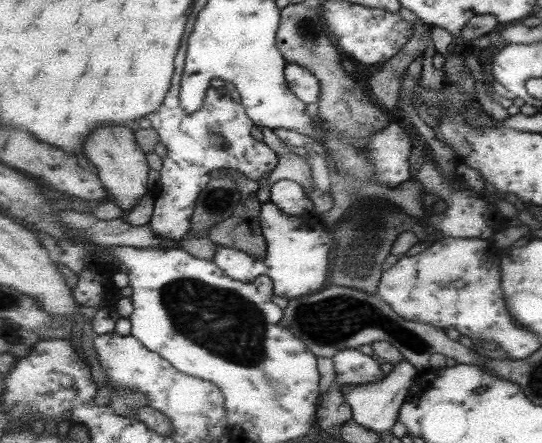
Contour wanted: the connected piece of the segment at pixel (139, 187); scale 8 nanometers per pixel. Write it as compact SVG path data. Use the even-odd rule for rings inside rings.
M103 126L93 132L86 146L86 154L99 168L99 176L111 192L111 199L124 210L124 217L126 214L132 215L135 206L150 194L151 166L147 158L148 152L138 141L138 135L127 126Z

